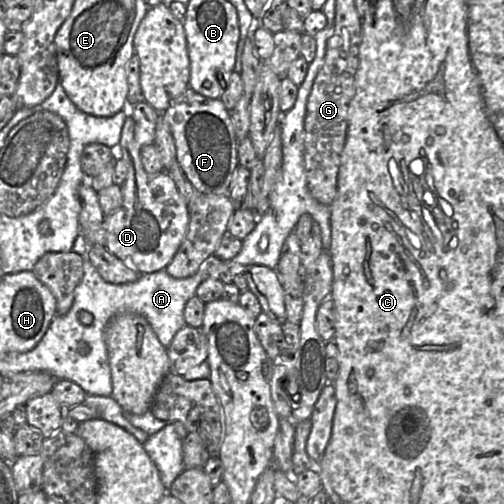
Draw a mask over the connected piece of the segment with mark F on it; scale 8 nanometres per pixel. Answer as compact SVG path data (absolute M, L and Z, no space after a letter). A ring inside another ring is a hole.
M188 88L161 115L170 126L177 162L195 191L202 194L228 195L235 170L239 166L238 141L230 111L222 101L219 98L204 97Z

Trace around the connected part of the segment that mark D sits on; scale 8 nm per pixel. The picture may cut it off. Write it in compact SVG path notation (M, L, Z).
M131 115L125 119L120 147L122 160L127 167L127 178L122 190L122 205L109 216L105 216L102 227L105 230L107 250L137 272L149 274L164 270L173 259L188 231L188 203L166 171L148 174L141 161L141 147L134 138L134 120Z

